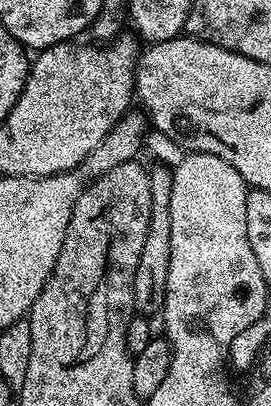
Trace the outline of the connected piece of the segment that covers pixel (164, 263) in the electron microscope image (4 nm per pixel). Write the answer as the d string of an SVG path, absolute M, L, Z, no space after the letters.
M156 163L154 167L149 171L149 226L145 226L145 242L141 245L141 258L137 258L137 274L133 274L135 312L148 318L158 317L163 310L169 282L169 234L173 230L173 221L169 218L169 198L173 198L173 171L166 164Z

